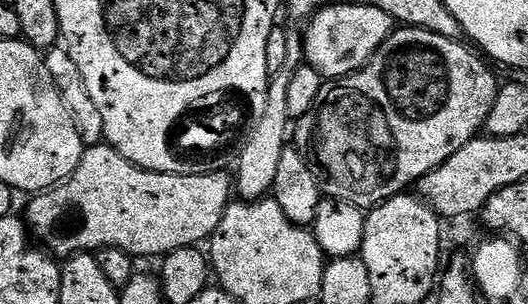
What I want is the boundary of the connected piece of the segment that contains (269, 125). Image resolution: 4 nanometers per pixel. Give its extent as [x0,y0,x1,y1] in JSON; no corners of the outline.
[235,32,303,200]

